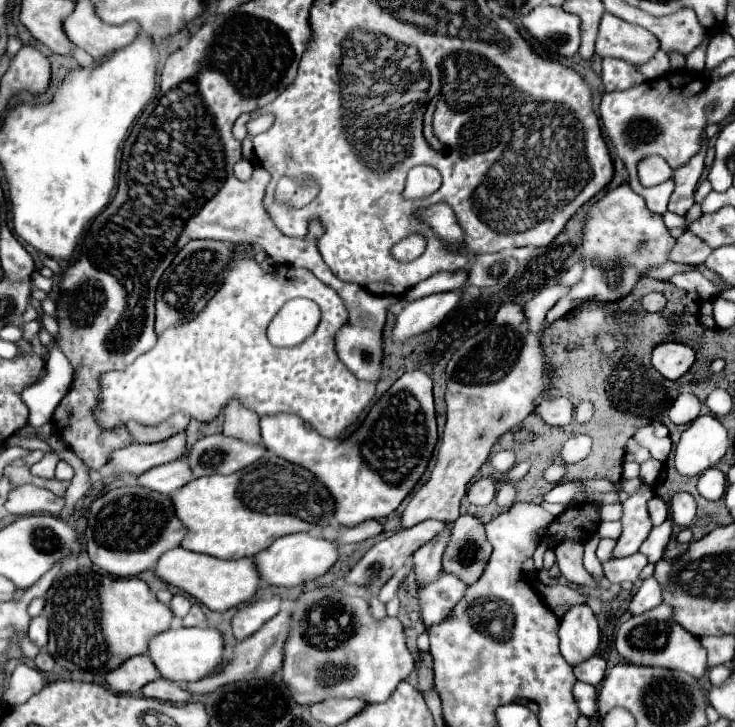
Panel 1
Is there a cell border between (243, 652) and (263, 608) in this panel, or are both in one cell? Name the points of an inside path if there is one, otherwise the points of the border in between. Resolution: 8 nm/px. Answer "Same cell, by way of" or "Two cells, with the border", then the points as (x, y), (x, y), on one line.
Two cells, with the border (237, 642), (244, 641), (244, 639), (259, 631), (260, 627), (264, 626), (264, 623), (267, 623), (284, 608)

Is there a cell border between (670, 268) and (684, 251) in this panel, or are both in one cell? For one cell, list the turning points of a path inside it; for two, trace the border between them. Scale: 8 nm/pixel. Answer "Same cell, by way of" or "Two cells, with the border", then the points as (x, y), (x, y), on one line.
Two cells, with the border (667, 260), (670, 260), (674, 263), (697, 266)

